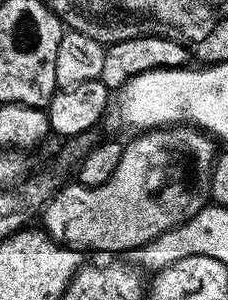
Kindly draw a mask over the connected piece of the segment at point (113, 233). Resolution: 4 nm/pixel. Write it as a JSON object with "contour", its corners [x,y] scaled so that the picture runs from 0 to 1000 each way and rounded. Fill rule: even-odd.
{"contour":[[[816,413],[588,453],[539,483],[526,533],[456,613],[311,613],[241,633],[175,717],[180,763],[241,807],[346,840],[452,833],[465,853],[518,853],[531,833],[583,840],[825,737],[882,707],[877,680],[912,680],[912,667],[842,667],[842,633],[746,633],[711,620],[711,593],[895,593],[807,487],[833,453],[851,453],[851,427]]]}

